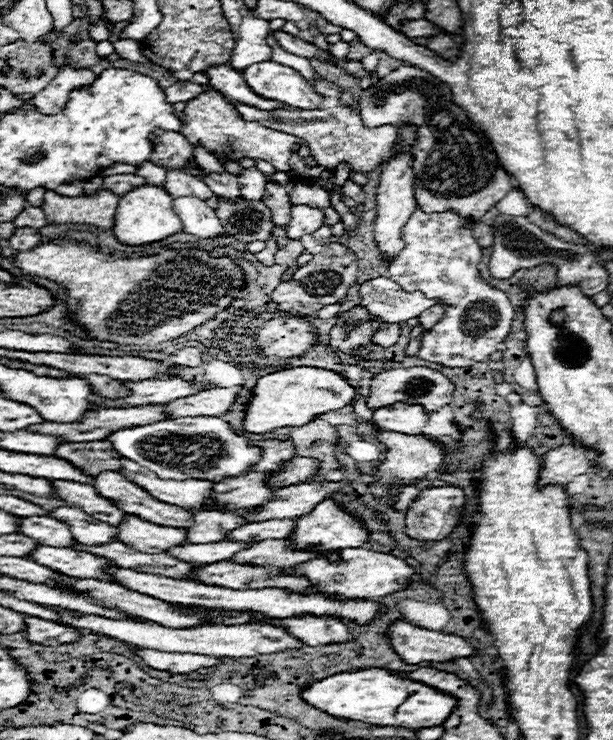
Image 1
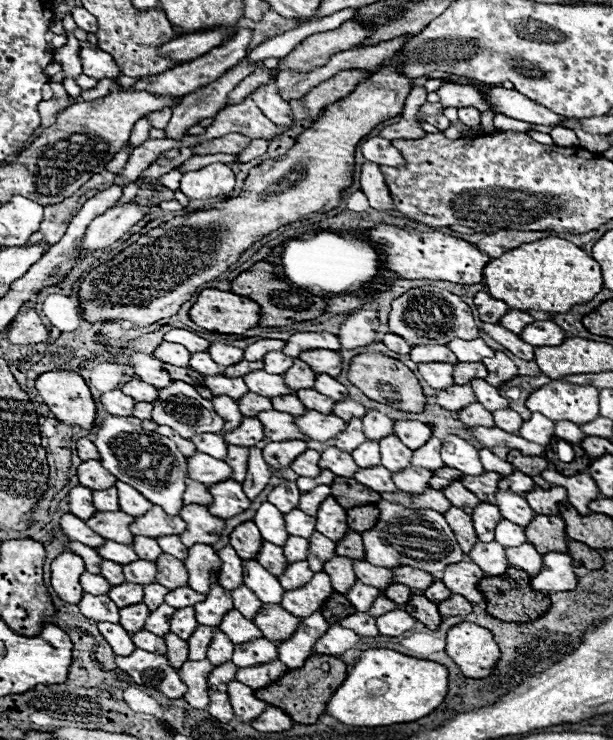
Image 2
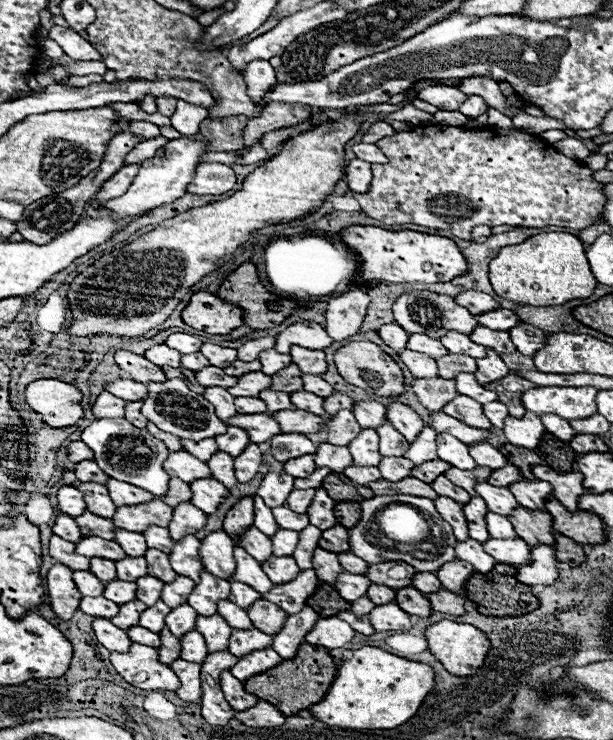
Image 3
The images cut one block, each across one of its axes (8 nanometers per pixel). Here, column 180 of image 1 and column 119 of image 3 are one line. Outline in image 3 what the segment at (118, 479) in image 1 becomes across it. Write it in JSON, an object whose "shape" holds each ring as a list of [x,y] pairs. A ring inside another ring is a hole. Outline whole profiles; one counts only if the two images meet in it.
{"shape":[[[158,498],[140,506],[122,506],[114,514],[114,526],[122,530],[132,530],[132,532],[142,532],[148,526],[166,528],[172,518],[172,510],[174,510],[172,506],[164,504]]]}

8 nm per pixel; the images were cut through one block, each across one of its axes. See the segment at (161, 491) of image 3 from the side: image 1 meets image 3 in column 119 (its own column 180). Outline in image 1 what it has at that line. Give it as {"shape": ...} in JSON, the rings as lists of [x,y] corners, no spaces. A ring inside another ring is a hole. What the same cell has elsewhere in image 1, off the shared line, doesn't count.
{"shape":[[[196,416],[154,422],[148,426],[132,426],[112,432],[106,438],[120,456],[132,458],[140,466],[160,474],[160,478],[200,478],[210,482],[222,482],[226,476],[238,476],[248,472],[252,462],[258,462],[260,448],[248,446],[244,436],[238,436],[218,416]],[[218,446],[218,456],[216,456]],[[214,454],[214,456],[206,456]],[[214,460],[214,464],[212,464]]]}

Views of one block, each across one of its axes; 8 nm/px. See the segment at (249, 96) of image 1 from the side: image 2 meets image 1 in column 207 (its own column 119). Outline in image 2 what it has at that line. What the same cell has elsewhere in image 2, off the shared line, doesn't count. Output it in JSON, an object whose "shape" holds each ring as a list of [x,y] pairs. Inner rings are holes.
{"shape":[[[88,42],[80,44],[80,60],[84,66],[84,74],[102,80],[102,78],[118,78],[120,70],[110,54],[102,52],[98,46],[92,46]]]}

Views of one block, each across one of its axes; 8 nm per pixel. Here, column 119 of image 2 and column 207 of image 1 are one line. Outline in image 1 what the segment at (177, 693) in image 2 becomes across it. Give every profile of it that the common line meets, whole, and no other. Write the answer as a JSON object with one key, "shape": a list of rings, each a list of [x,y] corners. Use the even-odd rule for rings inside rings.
{"shape":[[[136,648],[136,654],[152,668],[168,670],[174,674],[190,674],[198,668],[208,668],[218,664],[218,658],[204,656],[204,654],[190,654],[190,652],[158,652],[158,650],[144,650]]]}

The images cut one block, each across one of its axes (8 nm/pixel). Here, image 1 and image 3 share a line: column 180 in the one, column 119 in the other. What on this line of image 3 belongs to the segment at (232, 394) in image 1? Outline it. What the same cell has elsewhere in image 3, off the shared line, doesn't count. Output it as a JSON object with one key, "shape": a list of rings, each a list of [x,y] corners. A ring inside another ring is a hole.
{"shape":[[[102,392],[92,406],[92,412],[96,418],[118,418],[124,416],[124,408],[126,408],[124,400],[112,396],[110,392]]]}

